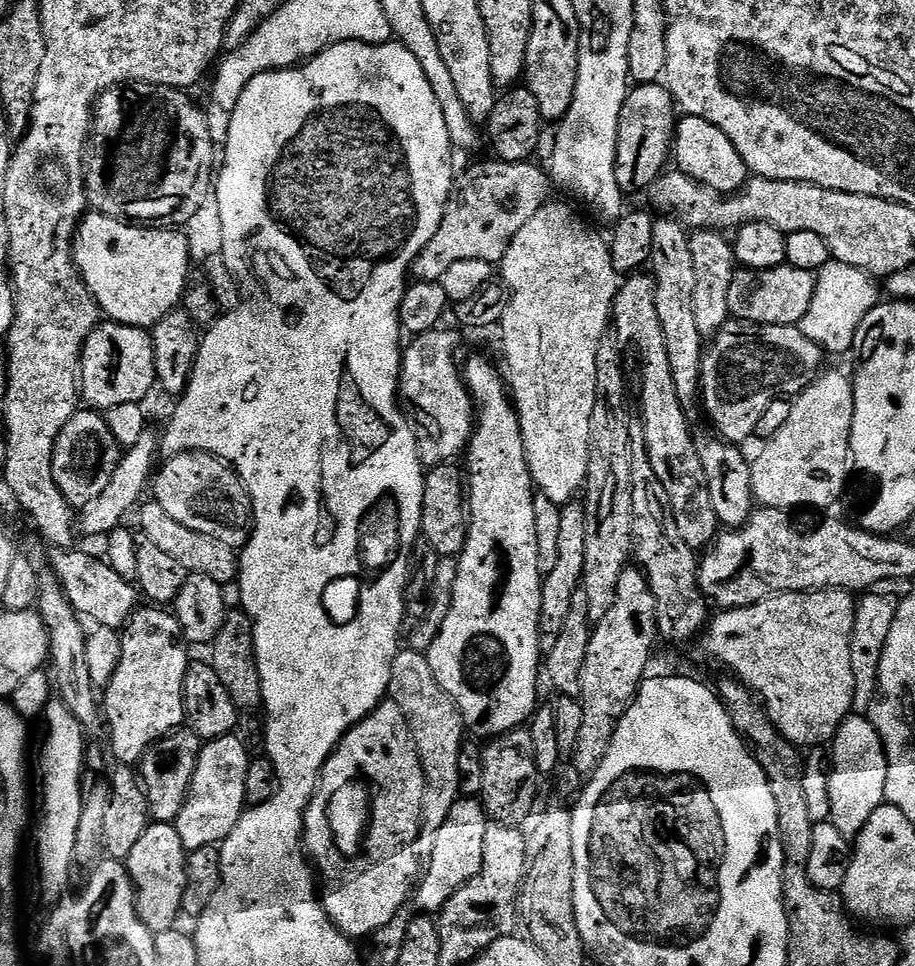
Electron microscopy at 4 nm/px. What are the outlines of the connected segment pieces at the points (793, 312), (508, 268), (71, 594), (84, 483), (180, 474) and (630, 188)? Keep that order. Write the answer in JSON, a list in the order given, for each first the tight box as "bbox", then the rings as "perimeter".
[{"bbox":[731,266,816,325],"perimeter":[[[787,266],[761,272],[737,271],[732,284],[731,315],[749,324],[799,325],[814,300],[816,280],[815,272]]]},{"bbox":[498,202,622,506],"perimeter":[[[547,202],[541,206],[536,214],[526,224],[526,226],[522,226],[522,230],[519,230],[518,234],[514,235],[513,240],[509,243],[509,248],[505,252],[504,259],[502,261],[502,268],[504,268],[504,273],[502,273],[502,279],[505,284],[508,286],[509,292],[512,293],[512,297],[510,298],[510,302],[508,303],[508,309],[506,310],[506,314],[504,315],[504,319],[500,321],[498,328],[499,331],[504,331],[504,356],[508,359],[508,372],[506,368],[506,380],[510,385],[510,395],[515,403],[516,412],[520,415],[520,429],[522,430],[522,436],[524,438],[524,449],[526,450],[526,454],[528,455],[528,469],[530,470],[530,474],[532,475],[532,483],[538,489],[538,492],[542,495],[548,496],[551,502],[554,502],[556,505],[563,506],[565,504],[569,504],[574,500],[576,496],[575,492],[578,493],[585,487],[585,480],[588,476],[587,466],[588,459],[590,458],[591,452],[591,436],[590,436],[590,420],[591,415],[594,412],[595,406],[595,388],[596,383],[598,382],[598,371],[597,371],[597,359],[598,359],[598,350],[599,346],[606,339],[606,333],[604,331],[609,331],[610,321],[612,320],[612,304],[616,301],[616,291],[620,288],[622,280],[621,277],[616,277],[616,272],[618,273],[617,265],[614,263],[614,252],[610,247],[608,249],[608,244],[603,240],[602,237],[599,236],[598,233],[595,232],[594,229],[591,228],[590,225],[587,224],[586,221],[583,220],[582,217],[579,216],[578,213],[575,212],[574,209],[571,208],[568,204],[553,204],[553,202]]]},{"bbox":[50,550,138,629],"perimeter":[[[56,550],[51,553],[50,564],[53,568],[55,577],[60,578],[59,585],[68,593],[68,598],[79,615],[84,618],[93,616],[97,620],[97,625],[123,629],[128,621],[132,619],[132,613],[137,611],[138,604],[136,604],[136,592],[138,596],[138,588],[129,577],[125,576],[123,572],[113,568],[108,563],[107,559],[96,556],[91,556],[88,552],[76,552],[77,550]]]},{"bbox":[54,410,122,506],"perimeter":[[[77,410],[62,426],[54,446],[54,478],[73,505],[83,506],[98,498],[118,469],[122,447],[116,440],[107,419],[96,410]]]},{"bbox":[155,450,253,538],"perimeter":[[[207,450],[167,457],[155,473],[155,486],[155,503],[164,507],[175,520],[191,522],[197,532],[205,532],[207,536],[232,538],[228,536],[235,532],[247,533],[253,523],[252,496],[246,481],[227,460]]]},{"bbox":[616,83,678,194],"perimeter":[[[637,83],[628,93],[618,118],[616,181],[625,194],[642,193],[661,176],[674,148],[678,105],[663,83]]]}]

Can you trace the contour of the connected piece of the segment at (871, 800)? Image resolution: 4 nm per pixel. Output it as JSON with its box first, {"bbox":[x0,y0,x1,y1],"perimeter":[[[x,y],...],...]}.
{"bbox":[828,715,888,838],"perimeter":[[[849,715],[848,719],[842,722],[842,726],[836,732],[835,740],[831,741],[832,760],[830,756],[830,775],[828,777],[828,788],[831,790],[832,814],[830,817],[831,827],[837,832],[841,832],[845,838],[855,838],[870,822],[874,810],[878,810],[880,805],[885,803],[886,778],[888,774],[888,756],[884,753],[884,743],[876,732],[876,727],[872,725],[871,719],[863,715]]]}

